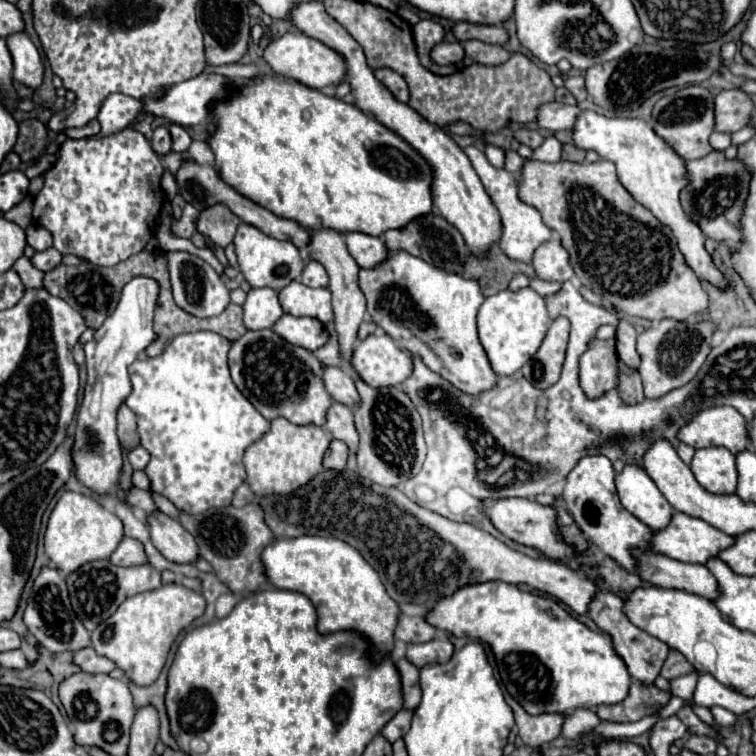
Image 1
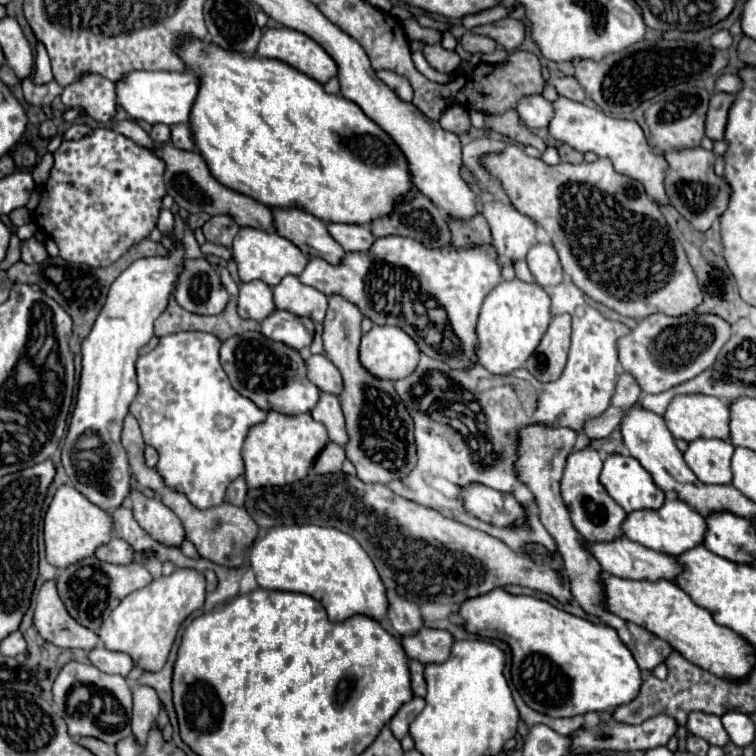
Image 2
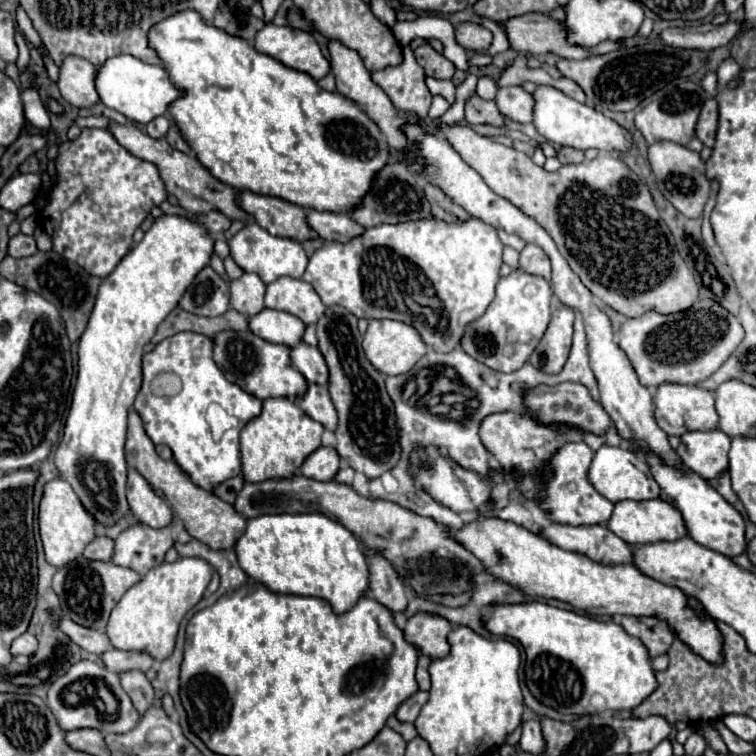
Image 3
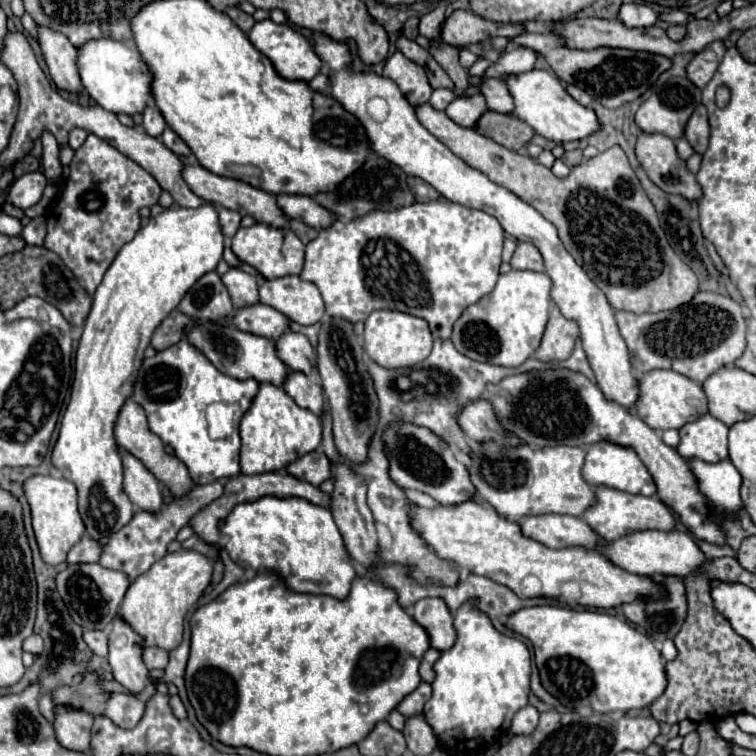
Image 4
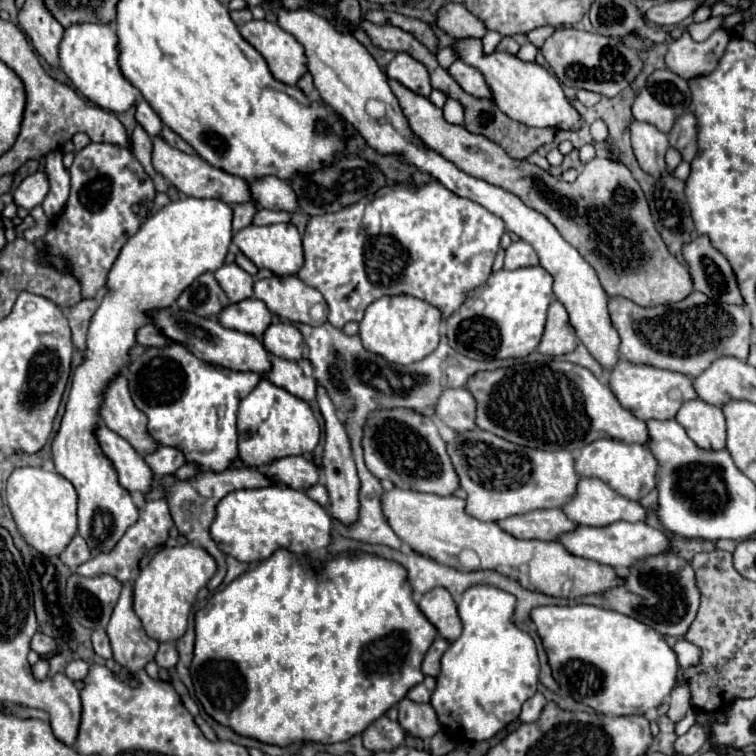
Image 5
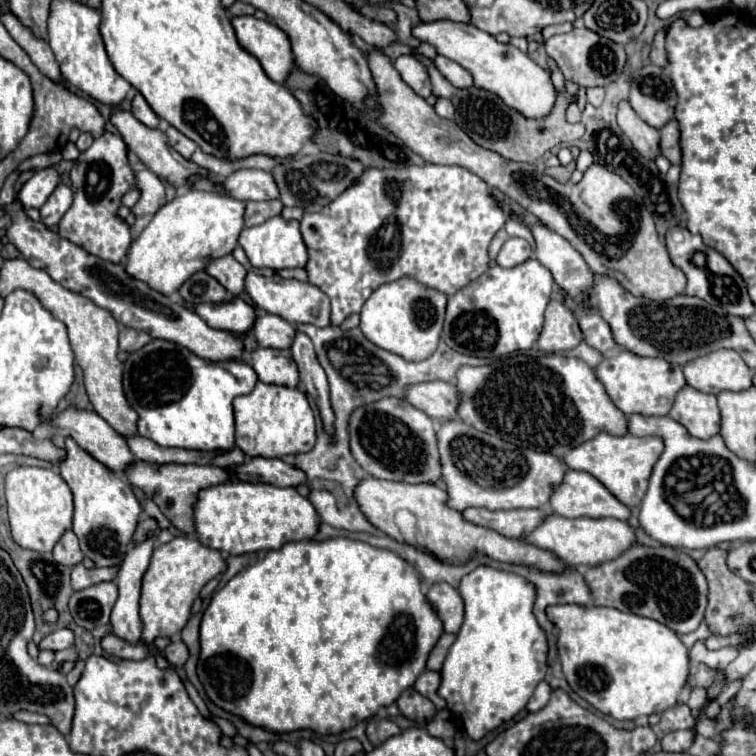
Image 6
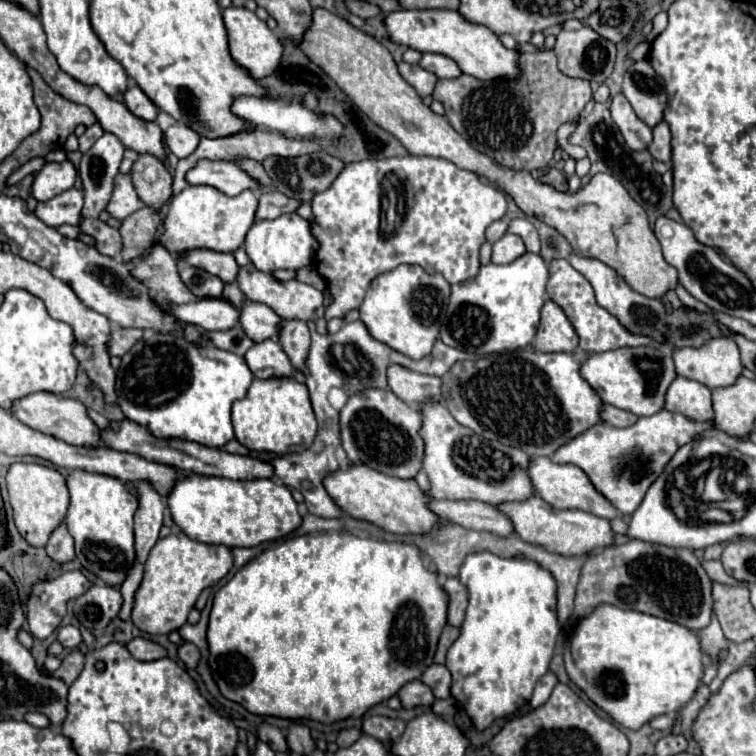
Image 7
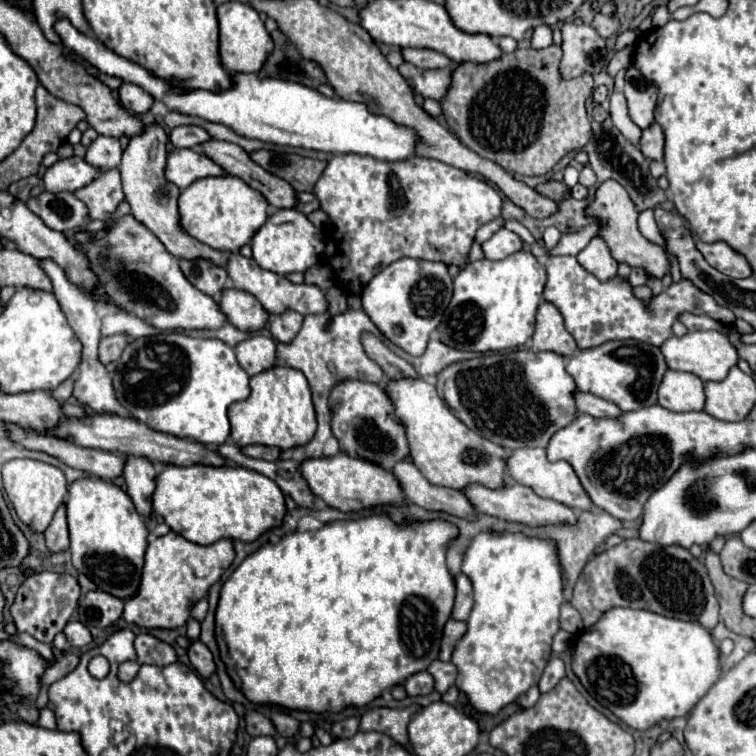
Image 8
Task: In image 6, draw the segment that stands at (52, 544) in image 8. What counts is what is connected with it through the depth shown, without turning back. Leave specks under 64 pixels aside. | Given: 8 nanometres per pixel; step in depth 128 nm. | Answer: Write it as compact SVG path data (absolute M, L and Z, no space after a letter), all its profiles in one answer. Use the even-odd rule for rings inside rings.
M66 530L62 534L62 538L58 540L58 544L52 550L52 556L54 556L56 562L60 562L64 566L76 566L84 560L84 554L78 546L78 538L72 530Z

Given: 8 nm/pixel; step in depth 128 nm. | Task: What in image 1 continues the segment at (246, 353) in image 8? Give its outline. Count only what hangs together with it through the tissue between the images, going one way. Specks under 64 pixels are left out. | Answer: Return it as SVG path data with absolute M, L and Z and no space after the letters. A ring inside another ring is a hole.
M332 402L328 412L326 412L324 426L326 426L326 430L332 432L332 436L336 440L346 442L350 452L356 452L358 434L356 434L356 426L352 422L352 408L348 408L348 406L340 404L340 402Z

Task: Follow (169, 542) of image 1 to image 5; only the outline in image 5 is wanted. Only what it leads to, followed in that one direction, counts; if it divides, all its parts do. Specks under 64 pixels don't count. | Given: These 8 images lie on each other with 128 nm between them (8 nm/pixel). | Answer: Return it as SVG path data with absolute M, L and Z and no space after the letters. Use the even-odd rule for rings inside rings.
M98 422L94 434L96 434L96 440L98 440L104 456L116 468L120 484L130 492L134 492L134 490L140 490L142 494L150 492L154 474L152 474L150 466L144 462L144 458L122 436L112 432L102 422Z

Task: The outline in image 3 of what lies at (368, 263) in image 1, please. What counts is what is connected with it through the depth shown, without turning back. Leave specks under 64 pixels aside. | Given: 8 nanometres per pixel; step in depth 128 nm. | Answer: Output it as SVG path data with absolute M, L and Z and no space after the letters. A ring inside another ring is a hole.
M306 210L306 224L320 234L326 242L346 242L348 238L354 238L364 230L358 222L352 222L348 218L348 212L318 212L318 210Z

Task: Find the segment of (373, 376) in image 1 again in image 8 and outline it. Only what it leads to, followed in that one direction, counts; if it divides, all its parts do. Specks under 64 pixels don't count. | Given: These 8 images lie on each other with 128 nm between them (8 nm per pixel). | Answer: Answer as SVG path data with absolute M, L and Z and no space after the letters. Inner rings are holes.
M400 258L386 268L382 268L362 290L362 308L370 316L370 320L378 326L378 330L396 346L416 356L426 350L430 332L440 324L440 318L452 298L452 276L448 274L448 266L444 262L428 262L418 258Z

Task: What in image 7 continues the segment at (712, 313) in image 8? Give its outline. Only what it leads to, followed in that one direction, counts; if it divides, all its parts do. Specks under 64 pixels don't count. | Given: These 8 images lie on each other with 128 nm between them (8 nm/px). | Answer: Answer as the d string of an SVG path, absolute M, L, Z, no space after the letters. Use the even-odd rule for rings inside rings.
M554 258L550 262L550 278L548 278L546 292L548 292L550 300L556 302L564 310L564 314L572 322L576 334L580 336L580 348L586 350L588 354L604 352L604 350L616 350L620 346L642 346L642 344L652 344L654 342L648 336L640 336L640 334L634 334L634 332L626 330L618 322L618 318L614 318L606 308L602 308L596 302L596 296L594 296L594 290L590 286L590 282L580 272L576 272L570 266L570 262L564 260L564 258Z

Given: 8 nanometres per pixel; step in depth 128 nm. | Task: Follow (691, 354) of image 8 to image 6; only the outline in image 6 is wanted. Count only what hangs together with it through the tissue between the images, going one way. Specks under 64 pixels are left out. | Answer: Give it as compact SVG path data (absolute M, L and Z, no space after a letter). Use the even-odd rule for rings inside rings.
M714 350L698 356L682 366L686 384L696 386L708 394L720 394L724 390L746 390L752 386L752 370L740 358L736 350Z

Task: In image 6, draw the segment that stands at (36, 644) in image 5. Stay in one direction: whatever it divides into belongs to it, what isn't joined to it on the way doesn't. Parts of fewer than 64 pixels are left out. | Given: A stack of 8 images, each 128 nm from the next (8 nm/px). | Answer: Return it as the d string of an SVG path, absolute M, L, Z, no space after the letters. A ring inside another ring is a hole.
M60 628L60 630L54 630L52 634L48 634L42 642L40 642L40 650L48 648L48 650L64 650L64 648L70 648L74 644L74 632L70 628Z

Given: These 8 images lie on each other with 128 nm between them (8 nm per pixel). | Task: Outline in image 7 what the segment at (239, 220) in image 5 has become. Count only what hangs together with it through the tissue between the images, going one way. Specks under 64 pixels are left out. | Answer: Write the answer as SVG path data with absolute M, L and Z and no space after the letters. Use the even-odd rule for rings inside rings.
M264 190L260 194L260 204L256 212L256 220L272 220L278 218L280 214L296 212L302 202L296 198L288 198L276 190Z

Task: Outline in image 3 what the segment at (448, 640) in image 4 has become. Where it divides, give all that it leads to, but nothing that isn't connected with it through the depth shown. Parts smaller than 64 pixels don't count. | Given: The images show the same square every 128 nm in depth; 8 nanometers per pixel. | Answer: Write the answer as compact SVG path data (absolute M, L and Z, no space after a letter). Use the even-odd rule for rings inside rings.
M416 612L412 618L408 618L404 634L408 642L412 642L422 654L428 654L430 658L446 658L450 652L450 644L446 640L450 630L452 624L446 618L438 614Z

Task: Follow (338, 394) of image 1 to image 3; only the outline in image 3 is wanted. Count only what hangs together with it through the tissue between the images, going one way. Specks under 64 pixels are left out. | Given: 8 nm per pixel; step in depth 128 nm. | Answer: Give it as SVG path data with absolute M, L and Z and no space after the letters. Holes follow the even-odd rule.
M304 340L290 348L292 366L308 380L316 384L328 384L328 366L324 366L324 356L318 348L308 346Z

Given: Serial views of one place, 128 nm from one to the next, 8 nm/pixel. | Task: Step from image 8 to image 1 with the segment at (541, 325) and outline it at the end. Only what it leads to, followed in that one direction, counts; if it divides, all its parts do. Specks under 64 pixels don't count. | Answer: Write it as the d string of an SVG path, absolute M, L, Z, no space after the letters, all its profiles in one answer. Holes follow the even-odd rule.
M564 316L556 318L548 328L538 352L522 366L522 374L524 378L528 378L528 382L532 382L532 386L546 390L558 382L564 364L568 334L570 334L568 318Z

